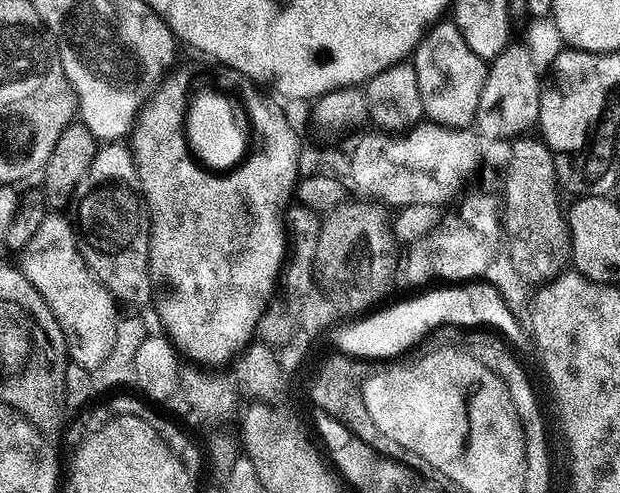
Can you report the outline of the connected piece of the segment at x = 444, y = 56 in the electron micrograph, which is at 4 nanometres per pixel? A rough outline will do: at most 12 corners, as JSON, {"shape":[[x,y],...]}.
{"shape":[[453,19],[427,31],[412,63],[423,117],[470,128],[488,64]]}

